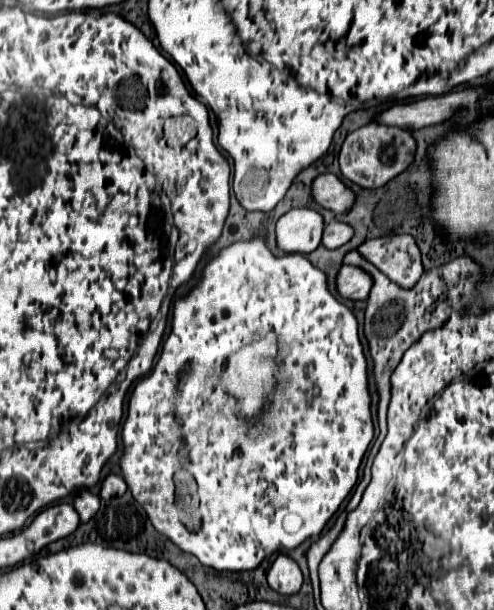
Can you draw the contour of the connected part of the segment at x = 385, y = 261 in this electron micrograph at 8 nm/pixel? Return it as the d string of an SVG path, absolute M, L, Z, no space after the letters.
M411 235L369 239L357 251L403 289L413 289L423 275L421 253Z

